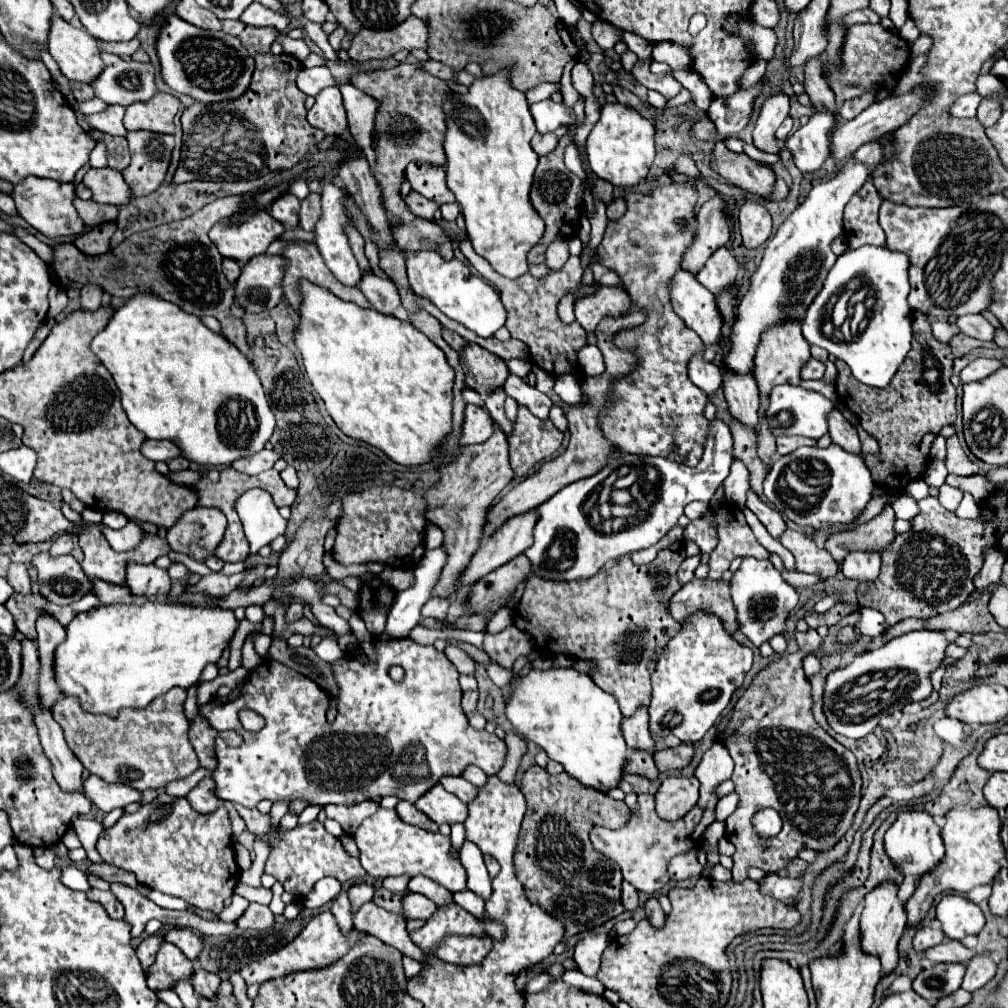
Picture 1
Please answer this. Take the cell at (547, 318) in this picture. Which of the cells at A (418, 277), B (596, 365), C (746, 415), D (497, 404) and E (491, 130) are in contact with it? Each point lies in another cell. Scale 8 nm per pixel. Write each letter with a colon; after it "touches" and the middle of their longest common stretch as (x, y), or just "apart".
A: touches (498, 294)
B: touches (578, 362)
C: apart
D: apart
E: touches (488, 262)

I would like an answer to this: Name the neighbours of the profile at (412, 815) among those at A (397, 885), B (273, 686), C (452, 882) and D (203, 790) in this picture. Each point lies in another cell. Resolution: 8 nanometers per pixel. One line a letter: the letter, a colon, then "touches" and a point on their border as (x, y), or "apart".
A: apart
B: touches (406, 801)
C: touches (412, 824)
D: apart

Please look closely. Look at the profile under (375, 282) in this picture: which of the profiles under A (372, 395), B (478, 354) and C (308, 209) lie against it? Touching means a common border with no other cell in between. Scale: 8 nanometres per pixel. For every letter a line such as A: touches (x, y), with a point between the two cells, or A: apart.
A: touches (380, 312)
B: apart
C: apart

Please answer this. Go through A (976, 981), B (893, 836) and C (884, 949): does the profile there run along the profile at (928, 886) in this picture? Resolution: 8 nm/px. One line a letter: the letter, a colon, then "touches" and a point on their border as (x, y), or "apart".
A: apart
B: touches (940, 862)
C: touches (906, 915)

